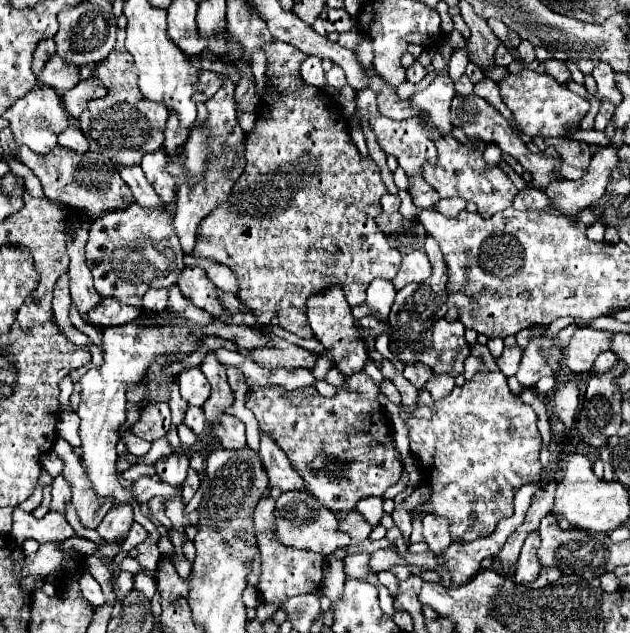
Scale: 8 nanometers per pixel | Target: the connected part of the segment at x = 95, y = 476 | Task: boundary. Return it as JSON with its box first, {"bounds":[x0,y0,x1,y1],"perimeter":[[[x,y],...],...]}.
{"bounds":[78,309,198,505],"perimeter":[[[166,309],[164,315],[158,319],[162,321],[144,321],[136,319],[132,323],[120,325],[120,327],[106,327],[102,333],[104,343],[104,361],[98,369],[90,369],[80,377],[82,385],[82,401],[78,407],[78,415],[82,419],[80,423],[80,439],[82,439],[82,461],[86,465],[86,475],[94,483],[98,497],[114,497],[114,505],[118,503],[148,503],[154,495],[172,497],[176,489],[168,483],[154,481],[152,477],[140,477],[134,483],[134,491],[126,491],[118,483],[118,471],[114,467],[117,462],[118,453],[116,444],[120,441],[120,427],[126,421],[126,387],[140,385],[150,369],[152,363],[164,365],[170,361],[176,361],[180,355],[190,355],[196,351],[198,337],[192,335],[188,321],[176,315],[174,311]]]}

